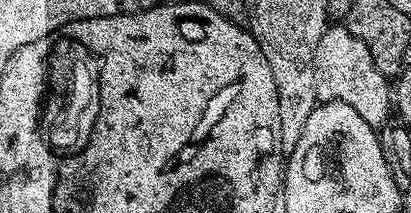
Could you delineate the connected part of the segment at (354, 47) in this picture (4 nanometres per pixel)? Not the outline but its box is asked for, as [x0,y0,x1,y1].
[315,26,393,126]

